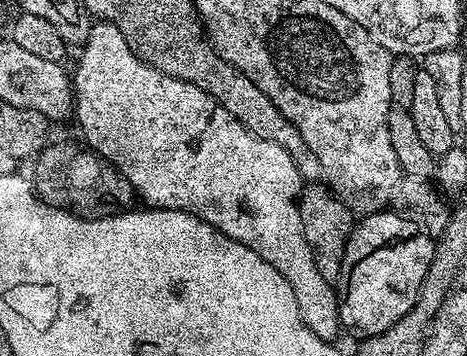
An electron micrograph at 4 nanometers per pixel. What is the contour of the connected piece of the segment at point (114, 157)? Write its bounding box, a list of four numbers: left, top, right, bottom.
[77,25,342,340]

